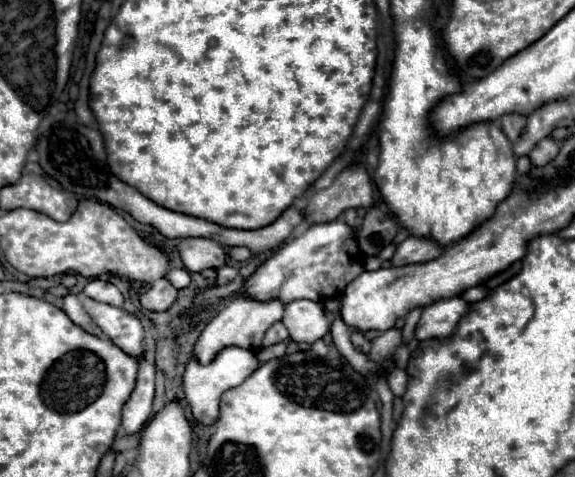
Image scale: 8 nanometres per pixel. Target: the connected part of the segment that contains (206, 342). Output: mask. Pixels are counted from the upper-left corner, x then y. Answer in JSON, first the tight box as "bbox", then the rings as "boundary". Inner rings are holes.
{"bbox":[193,294,285,364],"boundary":[[[235,294],[221,310],[219,314],[205,326],[205,330],[201,332],[197,344],[193,346],[193,356],[201,362],[201,364],[207,364],[215,358],[215,354],[219,350],[223,350],[225,346],[239,346],[239,348],[259,348],[261,346],[261,340],[263,340],[263,334],[267,332],[267,328],[281,320],[285,312],[285,302],[281,300],[267,300],[267,302],[261,302],[261,300],[253,300],[251,296],[247,294]]]}

